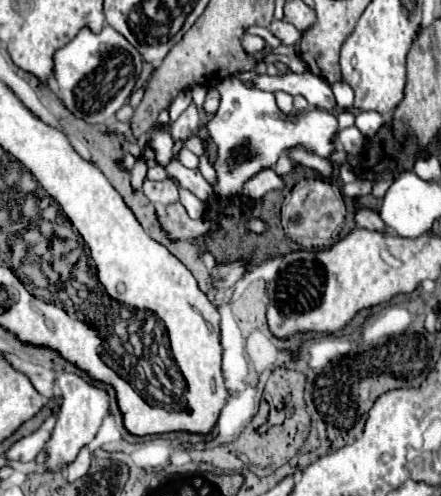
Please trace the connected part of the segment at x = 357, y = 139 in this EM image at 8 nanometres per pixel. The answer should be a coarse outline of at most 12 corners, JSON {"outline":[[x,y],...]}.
{"outline":[[354,125],[338,138],[348,154],[359,153],[365,138]]}

